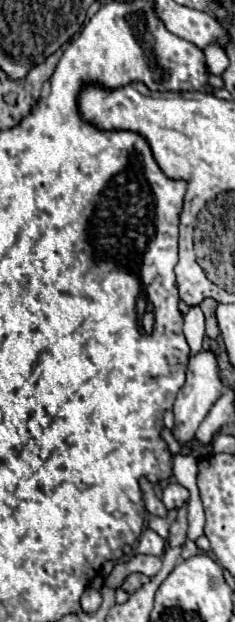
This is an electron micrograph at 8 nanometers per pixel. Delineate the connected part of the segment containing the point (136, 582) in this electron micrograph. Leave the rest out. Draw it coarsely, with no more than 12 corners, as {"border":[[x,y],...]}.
{"border":[[134,573],[122,583],[122,589],[132,593],[144,583],[148,577],[142,573]]}

